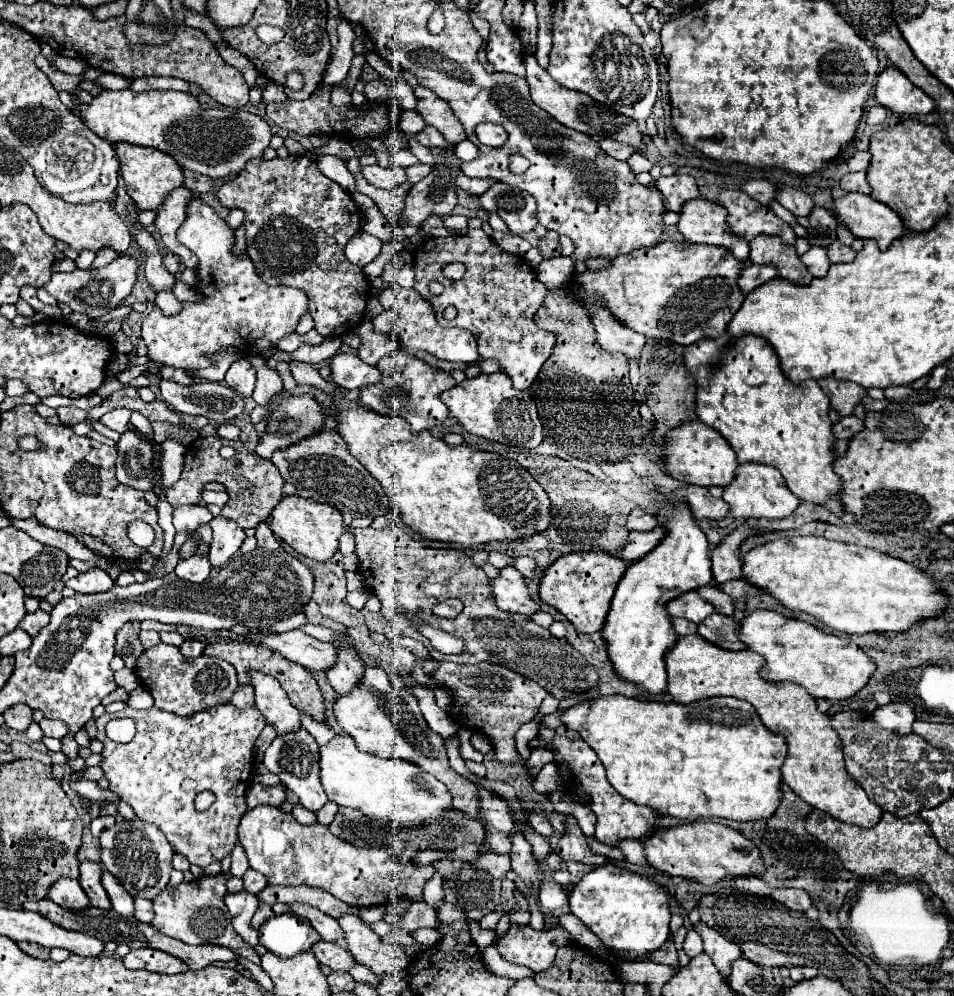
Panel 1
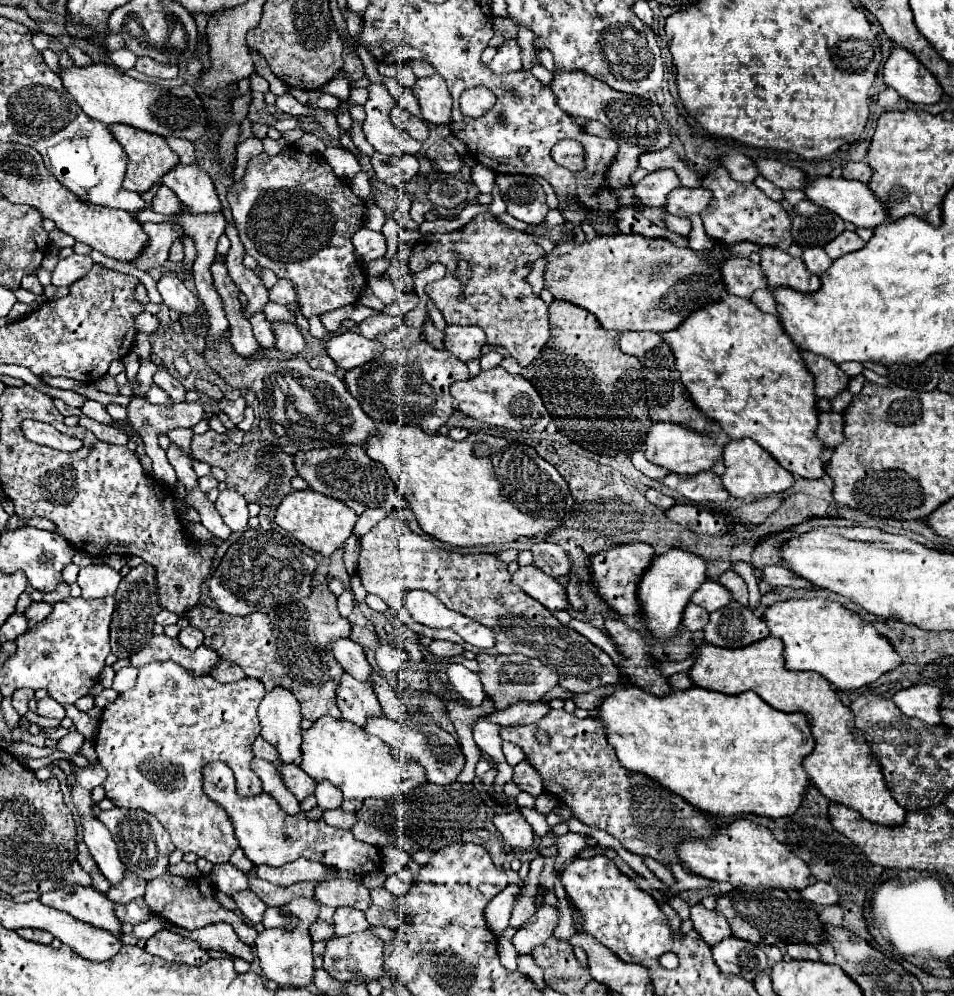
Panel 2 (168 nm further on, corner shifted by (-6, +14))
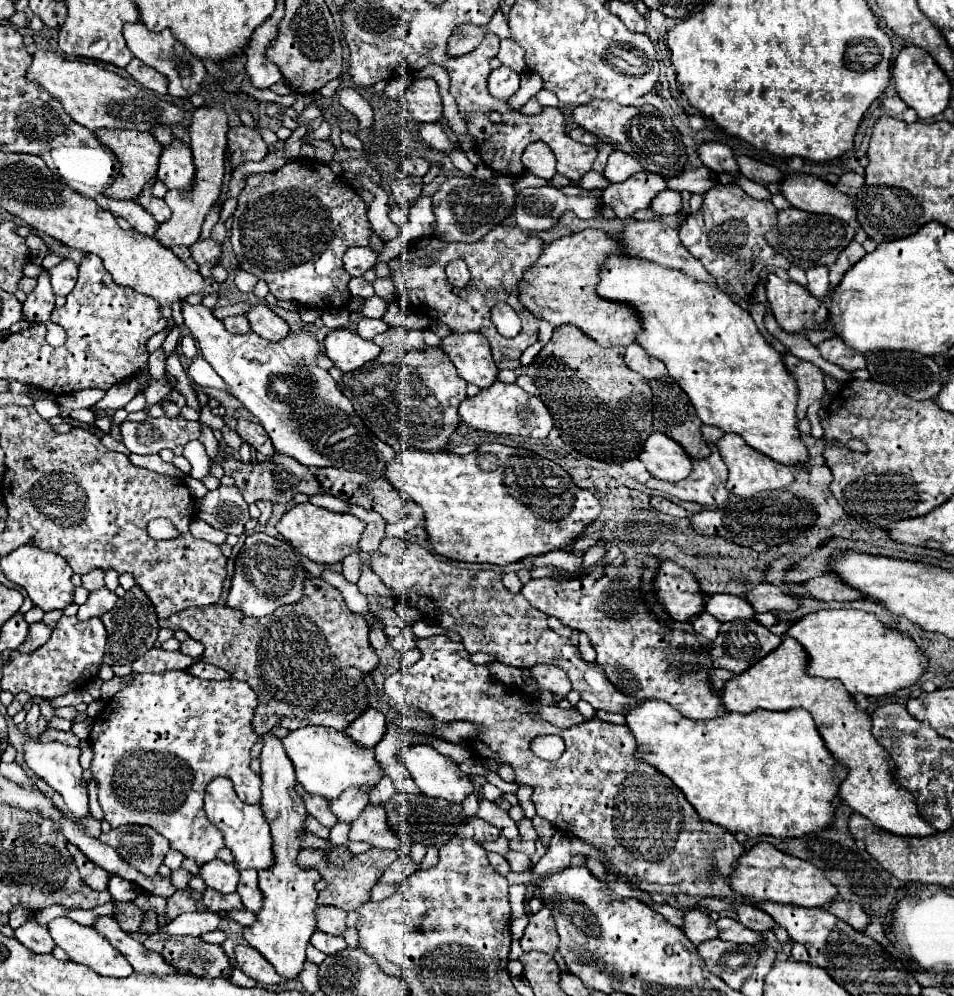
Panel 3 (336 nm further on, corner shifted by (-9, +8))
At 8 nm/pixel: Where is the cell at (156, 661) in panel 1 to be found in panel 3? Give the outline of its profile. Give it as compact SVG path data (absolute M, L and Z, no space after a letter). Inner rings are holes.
M152 648L144 656L132 662L132 672L164 672L164 670L186 670L196 660L184 656L182 652L166 652L162 648Z

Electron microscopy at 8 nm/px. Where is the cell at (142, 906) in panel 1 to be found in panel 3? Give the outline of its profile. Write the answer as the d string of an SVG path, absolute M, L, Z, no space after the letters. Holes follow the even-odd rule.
M110 876L110 882L108 882L108 892L112 894L112 900L114 902L132 902L138 894L136 886L120 876Z

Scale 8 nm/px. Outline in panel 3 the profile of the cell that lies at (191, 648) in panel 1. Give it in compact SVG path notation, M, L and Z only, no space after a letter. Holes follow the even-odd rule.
M186 640L186 642L182 642L182 646L180 646L180 652L182 654L186 654L186 656L192 656L194 660L196 658L200 658L202 656L202 644L200 642L194 642L194 640Z

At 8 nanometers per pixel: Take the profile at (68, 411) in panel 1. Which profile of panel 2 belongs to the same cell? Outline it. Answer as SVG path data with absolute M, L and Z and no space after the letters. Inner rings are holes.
M85 400L83 406L81 406L81 412L101 424L115 424L115 420L109 416L109 412L105 410L105 406L101 402L95 402L95 400Z

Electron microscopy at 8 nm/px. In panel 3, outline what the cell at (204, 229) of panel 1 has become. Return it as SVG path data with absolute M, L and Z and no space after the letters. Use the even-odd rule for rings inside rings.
M174 138L172 144L162 148L156 174L158 180L162 180L168 188L190 190L194 184L194 172L196 170L188 144L184 144L180 138Z

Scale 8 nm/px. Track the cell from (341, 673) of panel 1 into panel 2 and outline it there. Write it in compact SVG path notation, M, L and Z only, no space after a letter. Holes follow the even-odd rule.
M343 674L337 688L337 706L345 720L365 726L369 716L381 714L381 704L369 682L357 682L351 674Z

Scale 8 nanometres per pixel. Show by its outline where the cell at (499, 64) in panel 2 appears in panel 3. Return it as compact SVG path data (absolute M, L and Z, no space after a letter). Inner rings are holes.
M506 66L492 70L488 76L488 92L498 100L506 102L518 90L518 86L520 86L520 76Z

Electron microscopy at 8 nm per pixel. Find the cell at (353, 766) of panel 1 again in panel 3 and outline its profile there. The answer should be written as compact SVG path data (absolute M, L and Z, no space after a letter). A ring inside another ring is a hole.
M304 726L288 732L280 738L288 758L296 770L296 782L310 794L324 796L328 800L336 800L350 786L366 786L374 788L382 772L374 760L374 750L362 748L346 732L338 732L324 726Z

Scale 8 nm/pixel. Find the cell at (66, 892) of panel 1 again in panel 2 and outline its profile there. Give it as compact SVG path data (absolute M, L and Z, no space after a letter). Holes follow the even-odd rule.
M65 886L61 890L41 894L39 900L97 928L109 930L115 936L121 934L121 922L113 912L113 902L93 886Z

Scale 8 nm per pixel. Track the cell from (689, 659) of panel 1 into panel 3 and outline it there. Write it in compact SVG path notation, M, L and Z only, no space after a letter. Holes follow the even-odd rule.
M786 636L780 644L780 648L776 648L776 652L768 654L764 660L760 660L758 664L754 664L748 672L732 678L722 692L722 702L726 704L728 710L732 712L754 712L758 708L762 710L792 710L792 708L804 708L812 714L828 750L832 752L834 758L838 758L840 762L846 764L848 768L848 776L844 778L844 782L840 784L840 798L858 814L866 816L868 820L872 820L876 826L884 828L886 832L898 834L898 836L930 836L936 834L936 828L926 824L918 812L916 800L914 796L904 790L898 780L894 778L894 770L896 764L890 758L890 754L880 746L880 742L872 736L872 722L870 716L862 710L856 708L856 702L852 698L852 694L846 692L846 688L838 682L838 680L824 680L824 678L814 678L806 672L808 668L808 656L804 652L804 646L796 640L792 640L790 636Z

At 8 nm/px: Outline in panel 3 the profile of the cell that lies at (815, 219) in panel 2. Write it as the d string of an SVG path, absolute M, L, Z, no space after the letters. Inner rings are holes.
M786 208L786 210L778 212L778 222L768 232L766 240L778 254L782 254L786 260L790 260L790 264L794 264L802 270L808 270L814 266L834 264L834 260L840 256L840 252L852 242L854 234L856 234L856 230L848 222L838 220L834 216Z

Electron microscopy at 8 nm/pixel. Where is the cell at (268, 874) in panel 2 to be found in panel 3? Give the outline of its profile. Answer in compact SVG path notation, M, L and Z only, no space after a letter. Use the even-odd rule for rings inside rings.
M264 734L264 748L260 754L262 760L262 800L260 808L270 824L270 836L274 846L274 864L268 870L258 872L258 884L260 892L264 896L262 910L256 914L256 922L252 926L246 926L242 930L244 940L256 948L272 966L274 970L294 980L298 978L298 972L304 966L306 960L306 946L310 942L310 936L316 932L316 918L314 908L316 904L316 888L314 884L322 878L316 870L302 870L296 864L296 856L300 852L300 840L304 834L304 820L306 820L306 808L302 798L296 794L296 776L292 762L288 760L284 746L280 744L280 738L274 738L270 734Z

